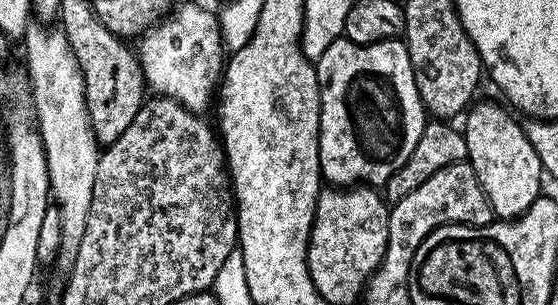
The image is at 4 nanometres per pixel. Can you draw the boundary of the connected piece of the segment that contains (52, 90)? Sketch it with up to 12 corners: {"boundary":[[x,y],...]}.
{"boundary":[[30,21],[25,71],[61,214],[76,264],[101,146],[61,28]]}

